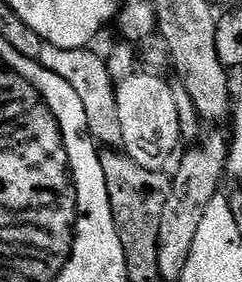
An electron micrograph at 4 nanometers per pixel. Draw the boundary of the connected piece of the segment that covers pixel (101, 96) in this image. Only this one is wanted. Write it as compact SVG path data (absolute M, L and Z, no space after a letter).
M45 43L40 62L47 70L51 70L51 74L59 74L59 78L63 78L63 82L67 82L67 86L71 86L71 90L79 94L79 102L83 102L83 114L87 114L89 134L94 141L106 149L117 150L123 145L123 126L117 120L119 106L116 102L109 102L105 108L105 88L112 89L115 81L109 73L106 57L93 51L92 47L60 48L54 44Z

